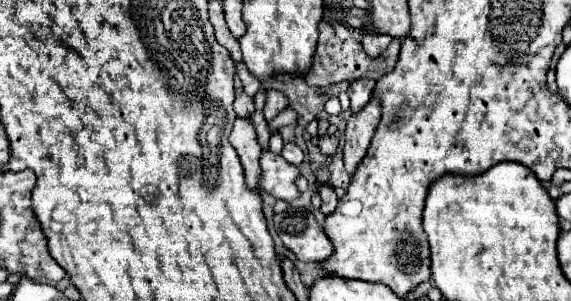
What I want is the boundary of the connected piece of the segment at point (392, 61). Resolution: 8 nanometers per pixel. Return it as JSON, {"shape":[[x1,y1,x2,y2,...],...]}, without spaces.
{"shape":[[322,21,318,25,318,31,320,31,320,39,318,39,318,47,316,47,316,53,314,53,314,61,312,61,312,67,302,73,300,77,308,83,308,85,314,85,314,87,326,87,326,85,332,85,332,83,340,83,340,81,356,81,356,79,374,79,378,81,380,77,384,77,386,73,390,73,398,61,398,53,400,53,400,39,392,39,392,43,388,45,388,49,384,53,380,53,378,57,368,57,362,49,360,43,356,43,354,39,348,39,348,41,340,41,336,37,336,33,332,31,332,25]]}

